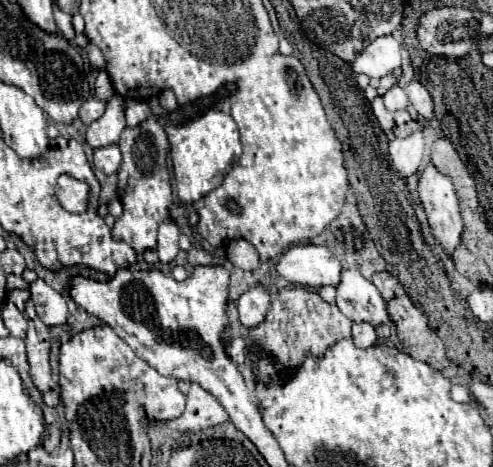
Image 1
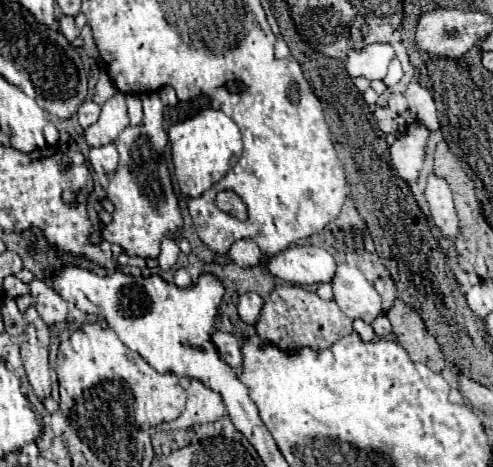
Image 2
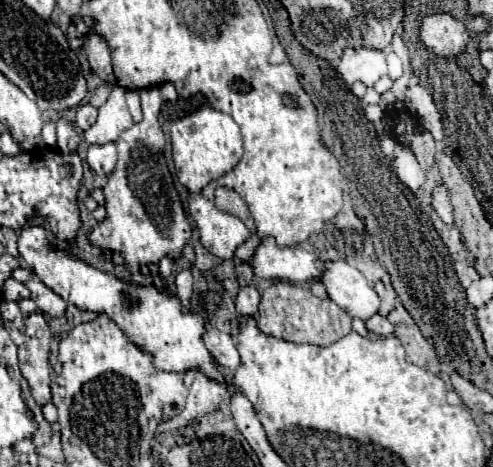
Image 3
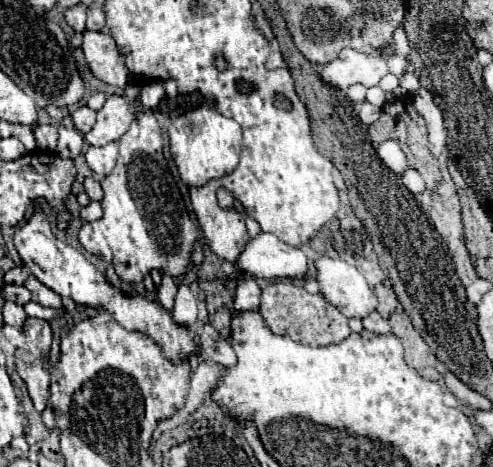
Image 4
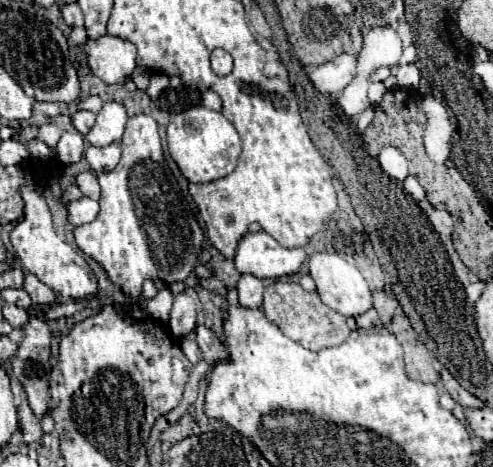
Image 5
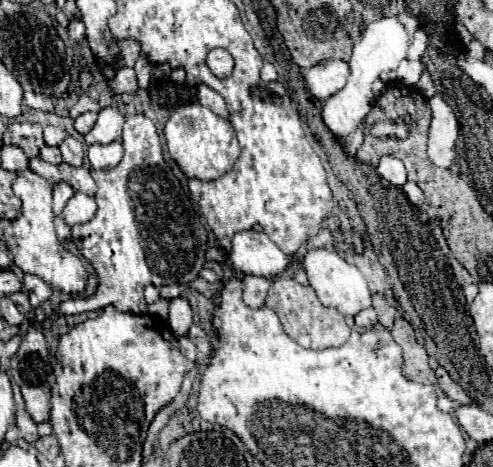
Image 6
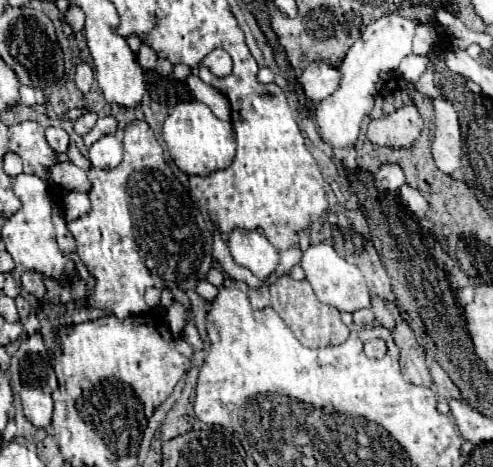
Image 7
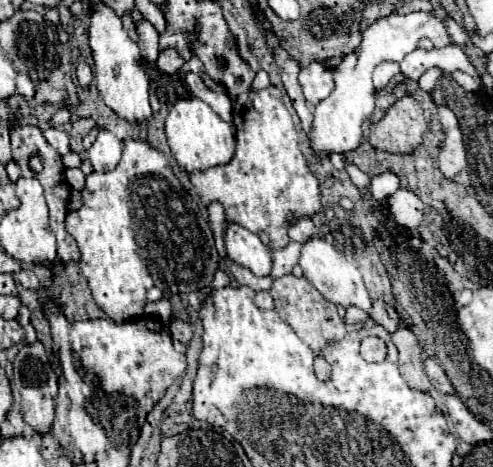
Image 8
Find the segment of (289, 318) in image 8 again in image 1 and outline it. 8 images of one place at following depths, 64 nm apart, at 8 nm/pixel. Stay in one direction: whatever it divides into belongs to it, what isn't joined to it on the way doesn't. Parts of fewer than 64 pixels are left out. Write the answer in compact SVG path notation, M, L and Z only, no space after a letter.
M302 286L280 290L270 304L266 320L252 328L252 338L264 354L270 354L270 360L258 362L258 372L262 380L280 382L282 368L296 368L302 364L306 354L322 356L326 348L334 346L340 338L350 336L352 322L336 308L336 304L324 302L316 290Z

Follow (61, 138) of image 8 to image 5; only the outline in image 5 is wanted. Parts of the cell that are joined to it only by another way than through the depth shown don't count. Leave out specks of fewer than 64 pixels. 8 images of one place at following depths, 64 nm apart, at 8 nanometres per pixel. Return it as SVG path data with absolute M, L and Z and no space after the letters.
M46 124L46 126L40 126L38 138L40 138L42 142L46 142L48 146L52 146L52 148L54 148L54 146L58 144L60 136L62 136L62 130L60 130L58 126L54 126L54 124Z

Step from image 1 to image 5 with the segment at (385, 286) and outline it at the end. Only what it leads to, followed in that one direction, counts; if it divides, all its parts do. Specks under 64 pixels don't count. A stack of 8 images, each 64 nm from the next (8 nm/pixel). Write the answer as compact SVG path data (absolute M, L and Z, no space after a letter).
M386 290L374 292L374 308L380 314L384 326L388 326L392 322L392 316L394 316L396 306L398 306L398 302L396 302L396 298L394 298L392 292L386 292Z

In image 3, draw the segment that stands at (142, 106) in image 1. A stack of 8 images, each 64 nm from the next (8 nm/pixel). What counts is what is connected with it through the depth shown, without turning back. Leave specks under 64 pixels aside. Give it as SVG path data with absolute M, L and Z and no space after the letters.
M126 90L125 93L126 103L129 112L132 116L133 122L140 122L143 118L140 95L138 90Z

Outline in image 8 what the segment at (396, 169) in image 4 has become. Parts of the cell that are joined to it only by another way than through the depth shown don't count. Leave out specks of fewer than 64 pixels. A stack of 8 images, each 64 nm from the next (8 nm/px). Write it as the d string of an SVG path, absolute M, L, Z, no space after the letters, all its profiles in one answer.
M384 172L384 174L372 178L370 196L372 196L376 202L382 202L382 200L386 200L388 196L392 196L398 188L400 188L398 176L392 174L392 172Z

